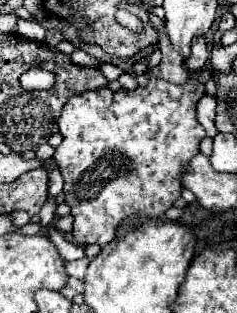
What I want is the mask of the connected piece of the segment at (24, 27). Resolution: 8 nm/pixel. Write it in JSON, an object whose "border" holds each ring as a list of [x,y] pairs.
{"border":[[[19,19],[17,33],[25,39],[31,39],[31,41],[43,41],[43,37],[45,37],[45,29],[39,23],[25,21],[25,19]]]}

